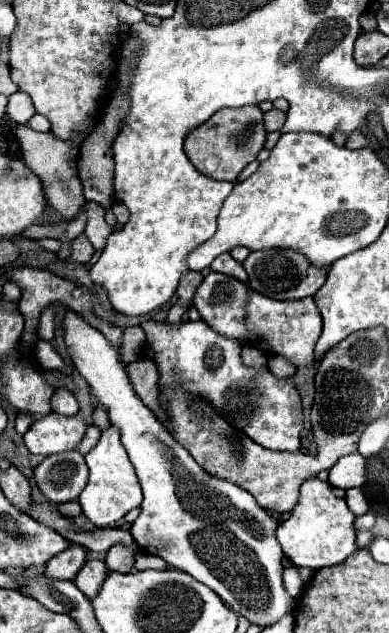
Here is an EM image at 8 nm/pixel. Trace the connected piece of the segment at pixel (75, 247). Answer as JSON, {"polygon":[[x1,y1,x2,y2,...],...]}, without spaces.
{"polygon":[[80,234,80,236,72,242,70,254,72,254,72,258,74,258,76,262,84,262,84,264,86,264,86,262,92,258,94,252,96,252,94,246,90,244,90,240,88,240,84,234]]}

